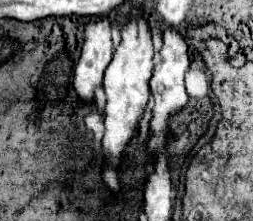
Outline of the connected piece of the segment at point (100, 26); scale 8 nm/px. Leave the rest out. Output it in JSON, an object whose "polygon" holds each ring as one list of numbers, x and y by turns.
{"polygon":[[98,20,90,22,84,30,84,46,80,60,74,70,74,90,84,104,94,102,94,94,102,88,104,70,112,60,112,38,110,38,110,22]]}

